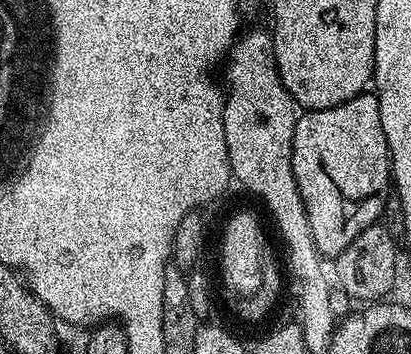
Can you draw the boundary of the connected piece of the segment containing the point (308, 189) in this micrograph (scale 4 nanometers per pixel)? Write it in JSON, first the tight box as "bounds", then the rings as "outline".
{"bounds":[293,92,391,256],"outline":[[[362,92],[335,108],[305,110],[298,117],[297,123],[295,124],[295,136],[293,137],[293,171],[295,172],[297,187],[303,196],[303,204],[307,208],[307,220],[311,220],[311,236],[315,236],[315,244],[319,248],[319,252],[326,256],[336,256],[343,253],[347,248],[347,244],[351,244],[351,240],[355,240],[355,236],[359,236],[359,232],[363,232],[367,227],[374,225],[380,219],[377,217],[384,212],[385,201],[388,200],[389,194],[391,198],[389,145],[387,144],[387,136],[383,132],[383,120],[379,116],[379,100],[377,99],[376,93]]]}

